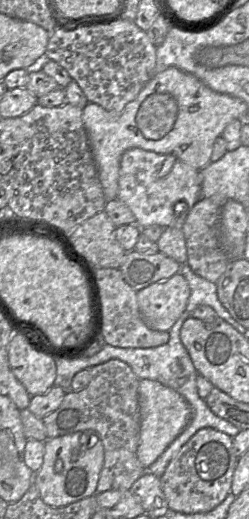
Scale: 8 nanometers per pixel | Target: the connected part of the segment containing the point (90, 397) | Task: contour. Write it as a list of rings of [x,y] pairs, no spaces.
[[[110,359],[85,369],[90,369],[89,384],[80,391],[66,391],[60,406],[42,418],[47,437],[54,438],[86,430],[96,431],[104,449],[104,462],[96,493],[129,490],[146,470],[137,458],[140,434],[140,379],[127,363],[119,359]]]

